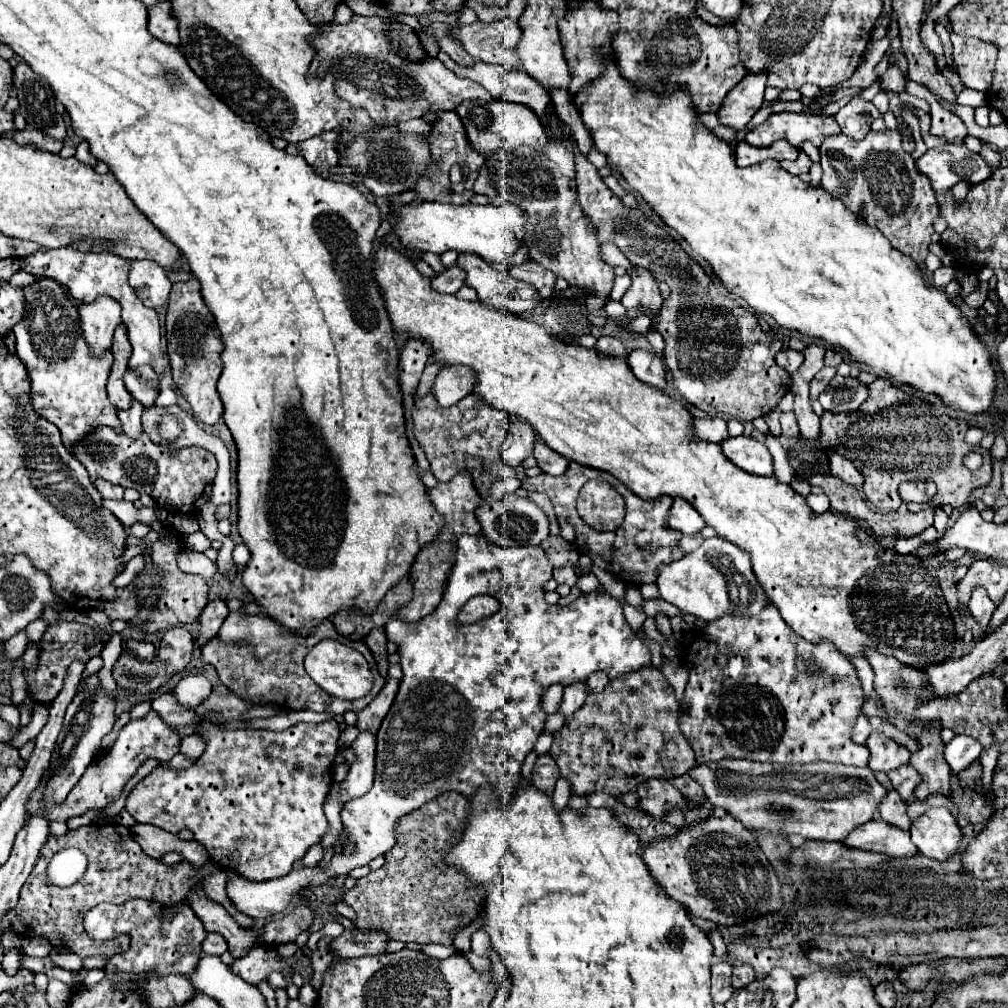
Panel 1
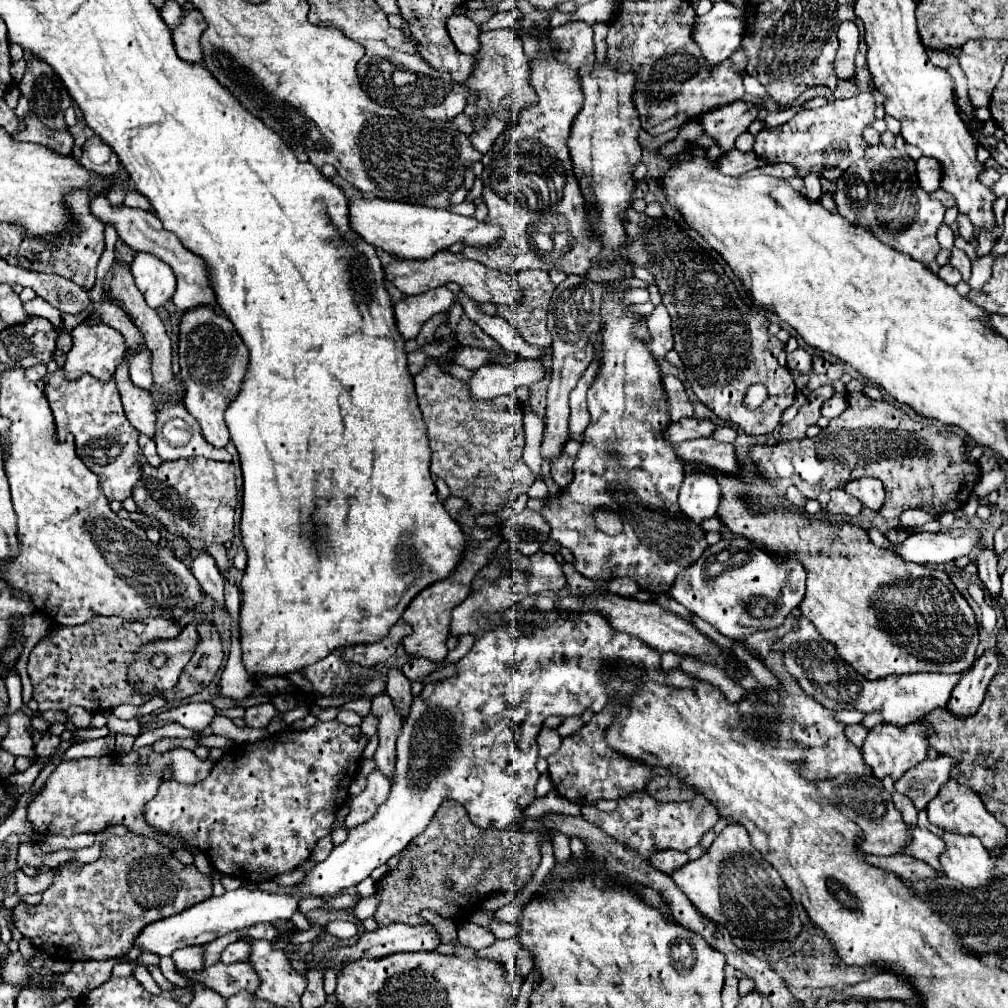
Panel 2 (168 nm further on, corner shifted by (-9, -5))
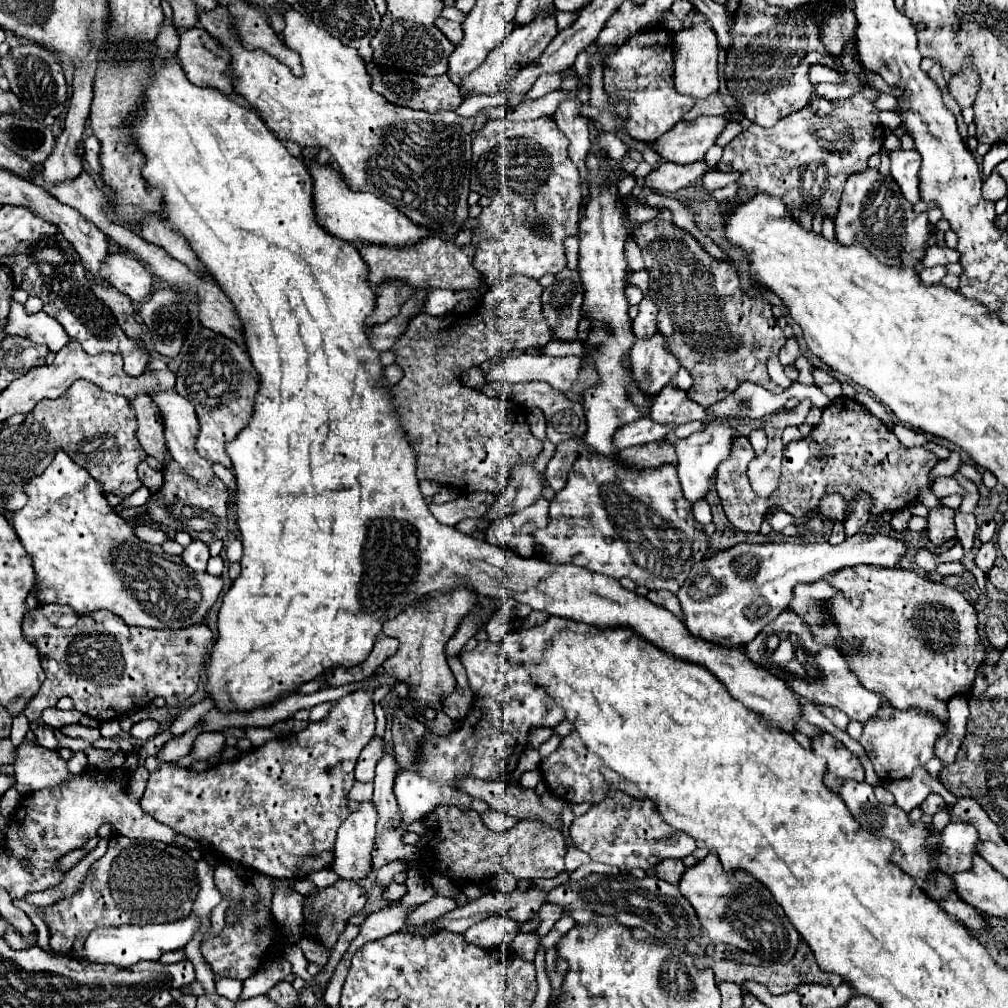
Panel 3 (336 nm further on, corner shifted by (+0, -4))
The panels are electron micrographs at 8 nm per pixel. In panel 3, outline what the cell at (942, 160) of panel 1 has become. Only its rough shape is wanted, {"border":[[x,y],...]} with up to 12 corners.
{"border":[[893,151],[891,177],[909,203],[919,203],[921,155]]}

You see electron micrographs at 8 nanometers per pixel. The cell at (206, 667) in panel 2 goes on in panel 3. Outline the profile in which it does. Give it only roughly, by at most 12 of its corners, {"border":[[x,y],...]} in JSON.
{"border":[[29,611],[47,673],[29,721],[71,697],[99,721],[197,689],[207,625]]}

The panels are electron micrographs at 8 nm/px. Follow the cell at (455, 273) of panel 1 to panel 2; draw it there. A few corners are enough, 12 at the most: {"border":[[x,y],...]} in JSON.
{"border":[[446,286],[404,296],[396,306],[400,334],[416,338],[422,324],[446,312]]}

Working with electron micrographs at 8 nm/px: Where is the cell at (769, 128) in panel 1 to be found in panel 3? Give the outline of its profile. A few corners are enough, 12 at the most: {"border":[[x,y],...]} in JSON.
{"border":[[865,87],[843,105],[813,97],[773,127],[751,125],[717,171],[737,195],[835,219],[849,175],[883,149]]}

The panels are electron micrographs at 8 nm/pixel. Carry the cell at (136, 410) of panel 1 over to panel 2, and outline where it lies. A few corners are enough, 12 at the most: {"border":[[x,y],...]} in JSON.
{"border":[[140,434],[138,442],[146,460],[158,466],[162,460],[156,454],[156,444],[150,436]]}

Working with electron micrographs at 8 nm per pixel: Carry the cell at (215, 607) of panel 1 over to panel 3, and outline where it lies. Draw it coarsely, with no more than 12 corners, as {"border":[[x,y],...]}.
{"border":[[191,541],[183,561],[193,571],[205,571],[209,545]]}

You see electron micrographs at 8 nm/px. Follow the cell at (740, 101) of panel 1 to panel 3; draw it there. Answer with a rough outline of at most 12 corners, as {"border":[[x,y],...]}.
{"border":[[727,117],[679,121],[653,141],[667,161],[701,161]]}

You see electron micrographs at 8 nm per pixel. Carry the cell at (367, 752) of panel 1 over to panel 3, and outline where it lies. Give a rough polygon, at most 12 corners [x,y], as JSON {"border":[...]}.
{"border":[[361,803],[339,827],[333,871],[371,873],[377,811]]}

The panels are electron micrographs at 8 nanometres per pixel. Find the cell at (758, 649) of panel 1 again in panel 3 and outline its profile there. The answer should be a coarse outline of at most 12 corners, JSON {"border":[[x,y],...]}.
{"border":[[833,735],[813,739],[827,759],[825,785],[841,789],[847,779],[863,781],[859,759]]}

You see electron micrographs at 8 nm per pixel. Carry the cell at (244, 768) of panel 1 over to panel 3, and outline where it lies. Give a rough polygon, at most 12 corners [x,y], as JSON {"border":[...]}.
{"border":[[371,683],[141,809],[273,879],[333,865]]}

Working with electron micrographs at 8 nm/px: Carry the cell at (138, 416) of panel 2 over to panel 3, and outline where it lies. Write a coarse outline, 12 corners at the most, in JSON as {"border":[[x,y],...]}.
{"border":[[147,395],[131,401],[139,423],[137,439],[161,461],[167,447],[161,411]]}

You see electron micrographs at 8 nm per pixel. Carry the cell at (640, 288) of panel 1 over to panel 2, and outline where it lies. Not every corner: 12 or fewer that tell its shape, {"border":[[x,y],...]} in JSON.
{"border":[[660,302],[642,316],[650,340],[646,346],[662,358],[674,346],[670,314]]}

